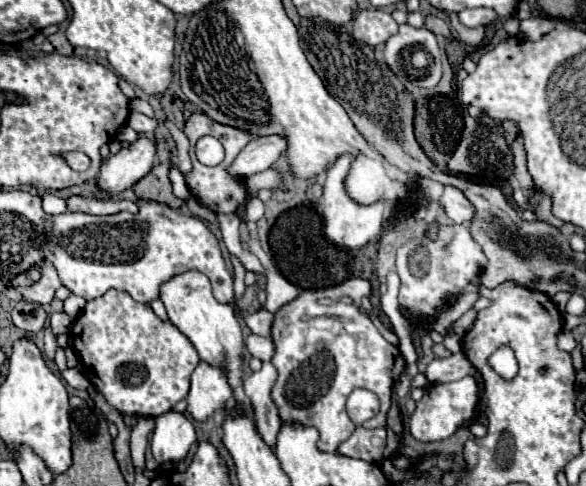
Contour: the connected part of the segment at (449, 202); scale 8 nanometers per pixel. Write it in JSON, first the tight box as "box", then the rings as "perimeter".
{"box":[439,186,475,224],"perimeter":[[[445,186],[445,192],[439,198],[439,202],[441,202],[447,218],[455,224],[469,222],[475,216],[473,204],[469,204],[469,200],[465,200],[465,194],[453,186]]]}

